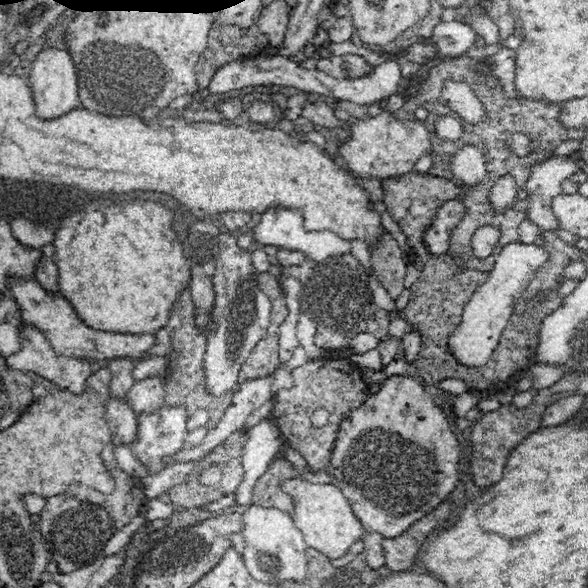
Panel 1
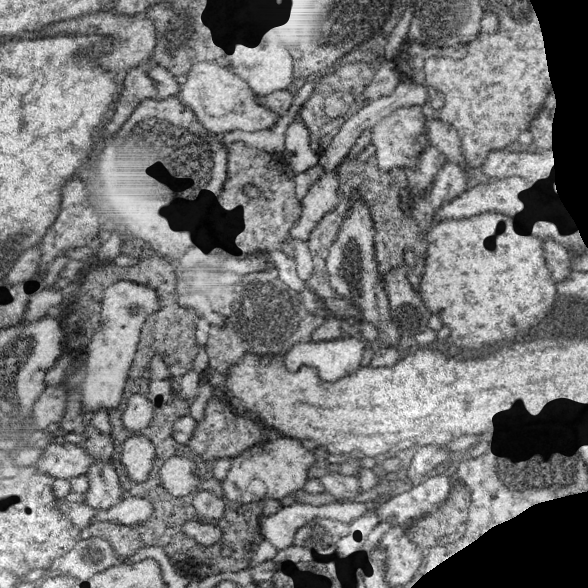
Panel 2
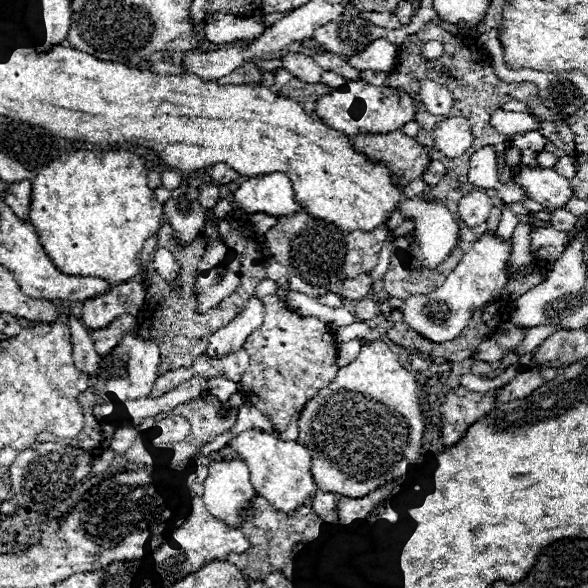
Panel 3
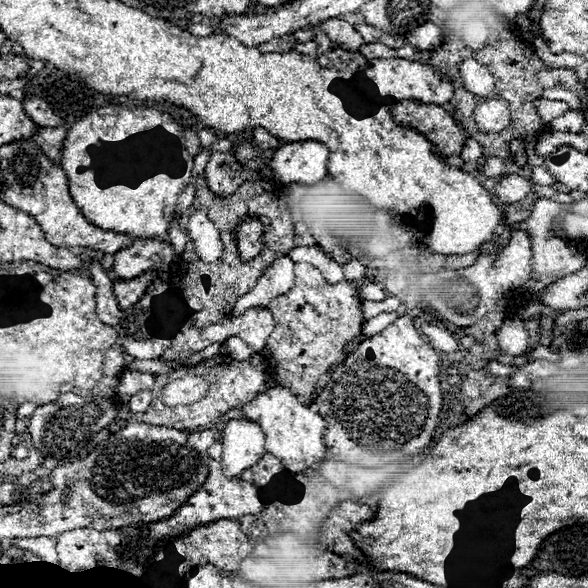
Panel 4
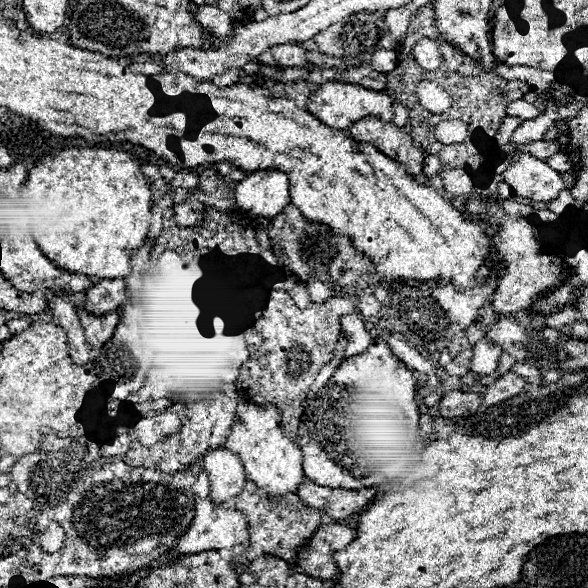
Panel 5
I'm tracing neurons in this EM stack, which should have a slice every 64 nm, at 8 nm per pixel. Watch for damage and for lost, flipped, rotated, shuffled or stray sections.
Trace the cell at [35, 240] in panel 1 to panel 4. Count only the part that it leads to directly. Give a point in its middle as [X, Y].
[38, 110]

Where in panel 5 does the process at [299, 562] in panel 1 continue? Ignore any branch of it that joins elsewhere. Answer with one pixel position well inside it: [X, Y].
[225, 470]

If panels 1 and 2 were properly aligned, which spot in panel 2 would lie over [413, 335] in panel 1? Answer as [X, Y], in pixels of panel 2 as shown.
[182, 297]

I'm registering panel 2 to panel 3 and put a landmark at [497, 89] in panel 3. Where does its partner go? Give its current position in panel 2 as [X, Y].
[155, 535]

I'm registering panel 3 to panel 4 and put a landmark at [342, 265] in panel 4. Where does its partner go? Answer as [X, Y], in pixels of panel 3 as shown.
[313, 293]

